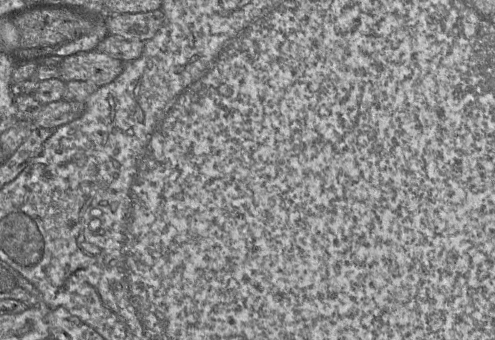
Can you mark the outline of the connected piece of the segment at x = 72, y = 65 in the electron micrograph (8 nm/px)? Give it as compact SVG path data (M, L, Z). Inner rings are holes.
M97 50L79 52L64 57L59 65L59 75L64 82L93 82L98 87L115 80L125 63Z

